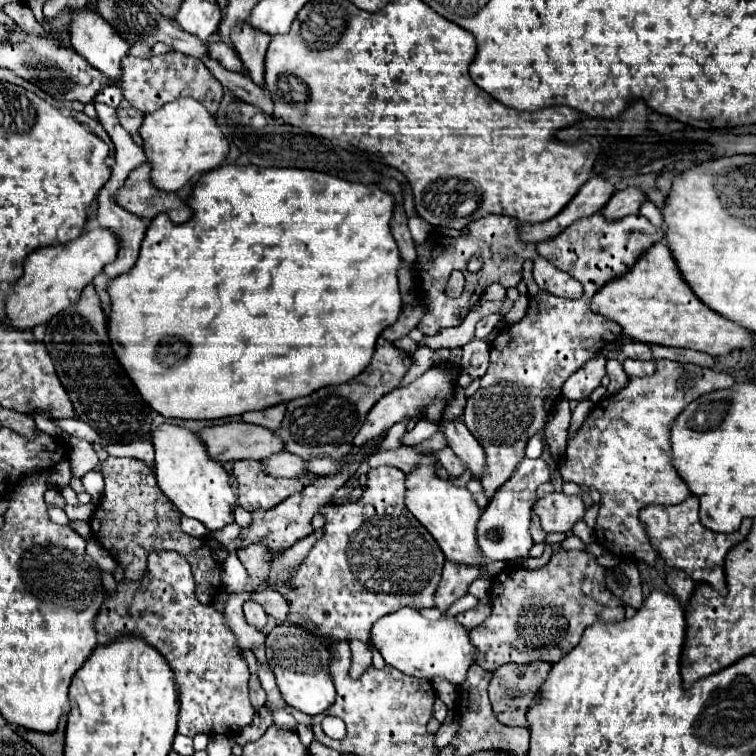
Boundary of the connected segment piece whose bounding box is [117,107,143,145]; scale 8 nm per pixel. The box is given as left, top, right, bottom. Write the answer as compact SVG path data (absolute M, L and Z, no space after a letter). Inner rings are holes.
M129 107L129 109L117 109L117 117L119 117L119 121L121 121L121 125L123 125L123 129L137 141L137 145L141 145L141 137L139 137L139 127L141 127L141 121L143 121L143 117L139 115L139 111L137 109L133 109L133 107Z

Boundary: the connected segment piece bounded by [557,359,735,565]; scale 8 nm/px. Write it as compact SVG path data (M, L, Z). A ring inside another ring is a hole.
M655 359L655 373L649 377L633 377L629 379L627 387L623 387L619 393L609 395L607 399L599 401L595 409L585 417L583 425L575 431L575 435L569 437L565 455L559 459L557 469L561 473L563 481L571 481L577 485L585 485L597 489L601 493L601 505L599 505L599 515L595 523L595 541L609 553L645 563L645 565L655 565L657 561L657 551L651 547L649 537L645 533L643 523L639 521L639 511L647 505L661 503L661 505L675 505L685 501L691 491L687 485L681 481L681 477L675 473L671 467L671 445L669 445L669 427L673 419L685 409L687 403L695 401L699 395L715 391L715 389L727 389L735 381L727 373L719 373L713 369L705 369L703 377L697 377L695 371L691 371L685 365L679 365L675 361L667 359Z

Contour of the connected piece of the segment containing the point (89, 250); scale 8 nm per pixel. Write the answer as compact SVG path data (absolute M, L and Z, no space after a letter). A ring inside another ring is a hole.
M95 227L65 245L51 245L33 251L25 259L25 273L5 297L5 315L9 319L7 325L11 329L33 329L35 325L51 321L51 317L79 301L83 287L117 257L117 247L117 237L109 229Z

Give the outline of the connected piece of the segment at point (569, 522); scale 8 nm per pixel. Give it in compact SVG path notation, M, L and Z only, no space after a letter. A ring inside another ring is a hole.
M551 493L543 499L539 499L533 507L537 517L543 523L543 529L547 533L567 533L585 515L583 499L577 495L565 495L565 493Z

